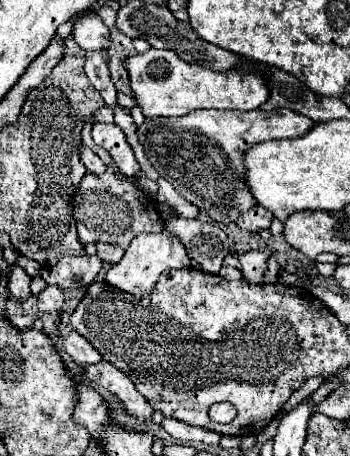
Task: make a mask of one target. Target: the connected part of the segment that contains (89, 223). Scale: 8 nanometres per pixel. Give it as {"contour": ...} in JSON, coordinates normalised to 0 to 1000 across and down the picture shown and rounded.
{"contour":[[[317,368],[300,382],[243,382],[214,430],[214,487],[231,535],[334,535],[351,548],[374,526],[403,509],[460,509],[466,482],[443,456],[443,443],[426,439],[391,408],[363,395],[340,395]]]}

